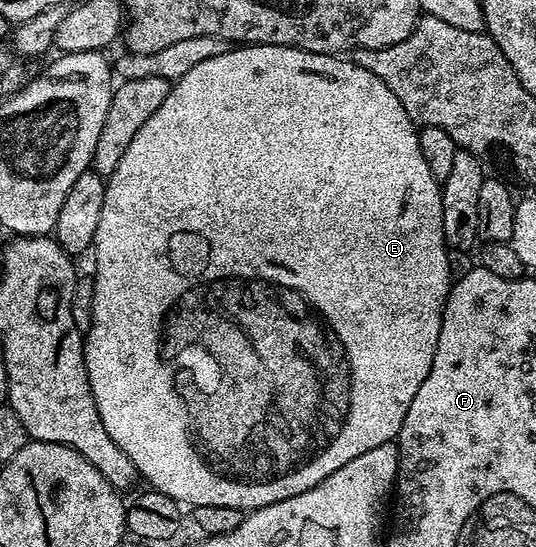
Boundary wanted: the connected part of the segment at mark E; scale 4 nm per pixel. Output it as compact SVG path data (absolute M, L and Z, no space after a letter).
M240 44L225 55L217 55L217 59L205 59L205 63L197 63L197 67L179 81L174 82L165 95L165 103L145 119L141 131L133 135L133 143L125 147L125 155L121 155L121 163L117 163L117 171L106 178L105 204L101 207L101 220L97 223L97 235L93 246L95 253L95 286L91 289L91 326L85 334L83 342L83 358L89 375L89 387L93 391L93 399L97 403L97 411L101 415L101 423L105 431L109 431L109 439L117 443L129 459L133 459L135 469L140 478L152 490L163 492L187 507L196 505L212 505L213 507L233 507L250 511L260 509L269 503L277 503L281 499L289 499L293 495L301 495L321 479L333 475L337 467L345 467L349 459L357 459L357 455L365 455L365 451L373 451L373 447L381 447L381 443L395 441L401 431L401 423L405 423L405 411L409 411L409 403L413 395L417 395L417 387L425 383L425 375L433 367L433 355L437 351L437 339L443 322L443 305L447 302L447 290L451 277L451 265L446 261L449 246L443 238L441 223L441 185L429 171L429 163L421 155L419 134L416 126L409 119L405 107L373 75L373 71L365 71L365 67L355 64L354 60L330 53L310 53L304 49L294 49L288 45L249 45Z

